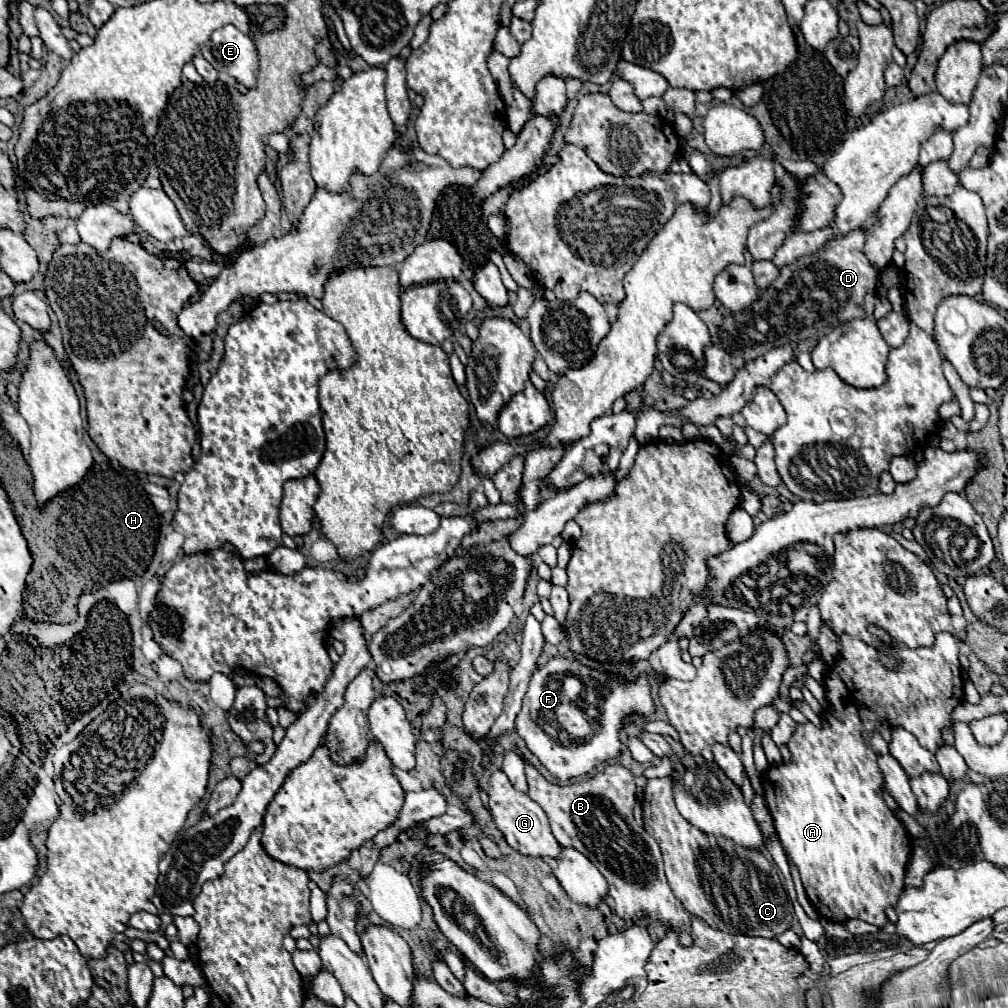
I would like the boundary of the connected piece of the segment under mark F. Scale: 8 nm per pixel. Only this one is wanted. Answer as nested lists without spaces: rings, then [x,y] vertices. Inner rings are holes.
[[[555,656],[533,672],[523,698],[523,708],[515,718],[515,730],[553,778],[567,782],[585,776],[599,764],[621,754],[621,730],[625,728],[625,718],[649,718],[655,714],[651,678],[657,676],[661,674],[651,670],[649,674],[639,674],[639,678],[625,682],[617,680],[613,674],[609,678],[607,672],[599,672],[581,660]],[[561,730],[569,734],[569,744],[559,742]]]

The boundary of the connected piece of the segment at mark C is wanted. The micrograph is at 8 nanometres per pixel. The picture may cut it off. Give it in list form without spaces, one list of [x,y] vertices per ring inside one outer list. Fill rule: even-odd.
[[[671,776],[653,778],[647,782],[645,796],[643,796],[643,820],[645,820],[647,834],[653,836],[661,848],[667,880],[675,896],[681,900],[681,904],[685,906],[689,914],[705,920],[711,928],[717,928],[727,934],[777,938],[787,928],[791,928],[793,918],[791,918],[789,898],[787,898],[787,892],[783,890],[783,884],[773,864],[759,850],[739,846],[729,838],[705,834],[697,830],[691,822],[685,822],[685,818],[681,818],[675,806],[675,800],[673,800],[673,778]]]

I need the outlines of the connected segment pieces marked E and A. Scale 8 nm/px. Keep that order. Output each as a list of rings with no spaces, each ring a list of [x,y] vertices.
[[[231,24],[217,28],[211,34],[211,40],[201,46],[201,54],[215,70],[233,76],[245,88],[253,88],[257,84],[257,48],[239,28]]]
[[[947,632],[935,636],[933,648],[909,650],[905,646],[893,648],[895,656],[903,660],[897,672],[887,670],[879,662],[879,652],[865,642],[843,634],[841,658],[835,660],[833,670],[825,678],[825,694],[829,700],[827,718],[829,724],[817,728],[813,724],[799,724],[787,742],[791,750],[791,764],[781,766],[781,778],[775,778],[777,788],[785,792],[773,792],[773,804],[769,812],[775,820],[775,830],[785,846],[787,856],[795,862],[801,874],[803,888],[819,912],[821,918],[831,922],[845,922],[857,918],[875,926],[887,924],[885,908],[895,906],[901,896],[903,876],[911,854],[911,844],[905,826],[889,810],[879,788],[883,788],[881,772],[875,762],[875,752],[869,748],[869,734],[877,732],[877,720],[889,728],[905,728],[917,736],[917,740],[931,752],[941,746],[941,728],[949,724],[949,716],[957,704],[963,702],[963,678],[959,664],[961,642]]]

